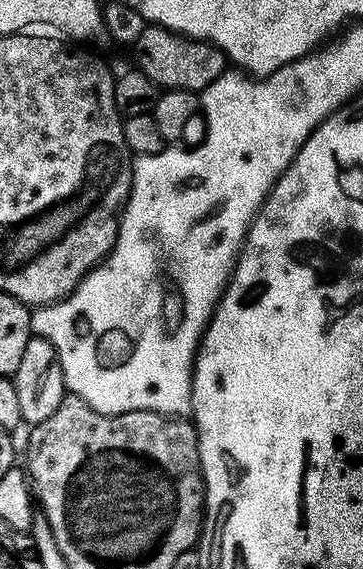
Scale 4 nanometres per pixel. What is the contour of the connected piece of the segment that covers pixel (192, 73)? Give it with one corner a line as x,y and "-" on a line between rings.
147,24
144,32
132,43
137,69
148,76
159,88
200,92
212,84
227,69
228,59
217,46
175,34
162,26

